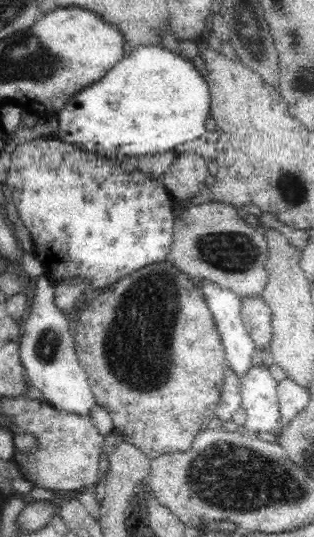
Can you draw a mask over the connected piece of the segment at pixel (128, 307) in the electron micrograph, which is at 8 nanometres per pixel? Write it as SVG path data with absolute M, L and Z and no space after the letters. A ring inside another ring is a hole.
M165 261L153 263L145 269L141 269L141 271L133 271L131 275L121 278L119 283L115 283L105 295L93 299L89 303L89 307L79 314L80 321L75 329L75 336L73 336L77 356L82 368L88 375L94 400L111 416L112 432L117 433L123 443L134 445L151 459L161 455L171 455L171 453L187 453L191 449L196 435L201 431L205 431L211 419L215 416L215 409L217 409L217 403L219 403L220 393L225 381L225 370L229 366L225 358L225 350L220 335L205 300L196 288L195 281L189 279L182 271L177 271L171 265Z

